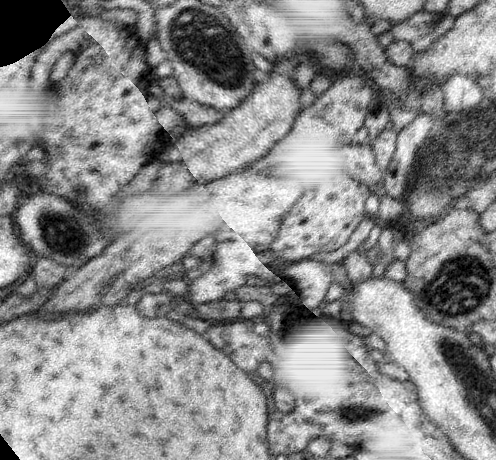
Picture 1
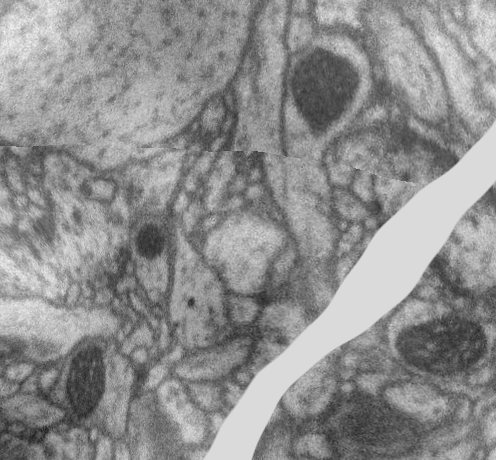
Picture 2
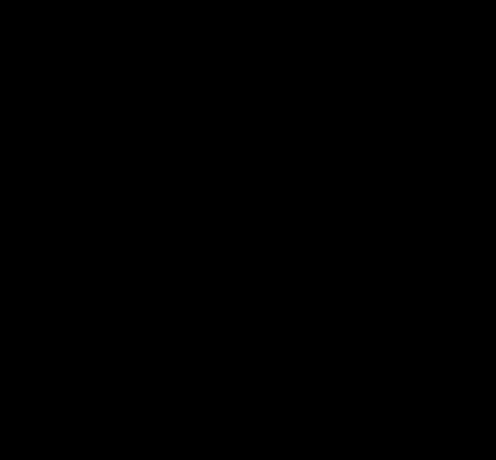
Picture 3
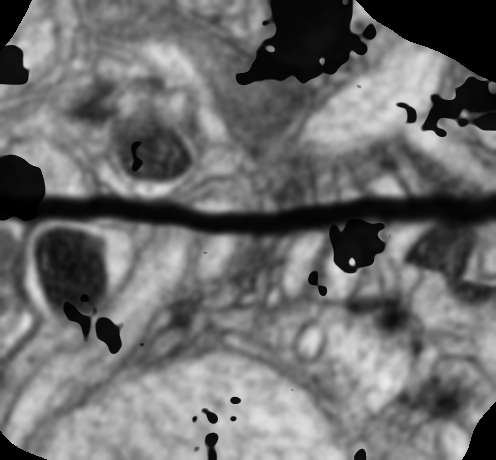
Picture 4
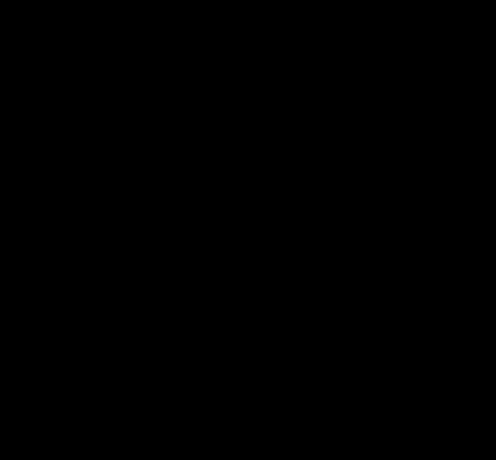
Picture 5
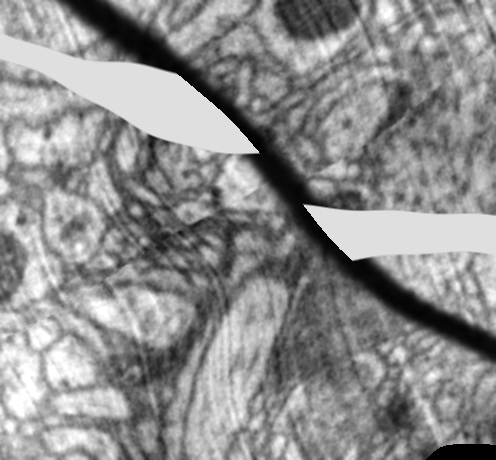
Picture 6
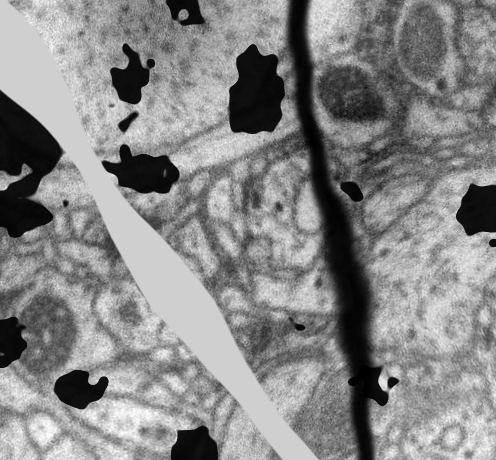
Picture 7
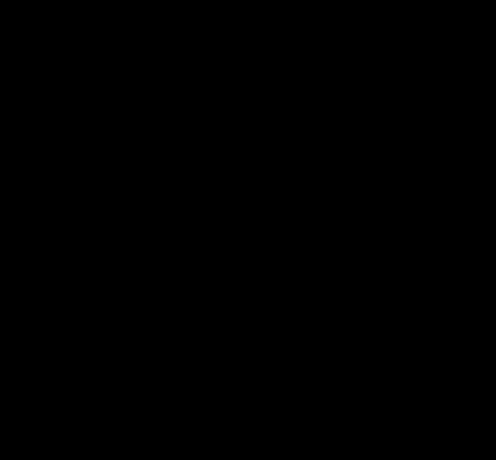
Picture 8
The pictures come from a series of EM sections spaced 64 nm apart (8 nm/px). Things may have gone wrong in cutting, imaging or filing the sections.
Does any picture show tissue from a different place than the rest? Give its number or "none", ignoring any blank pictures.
none

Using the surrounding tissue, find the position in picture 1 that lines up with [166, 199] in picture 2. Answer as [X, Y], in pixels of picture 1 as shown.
[257, 325]

